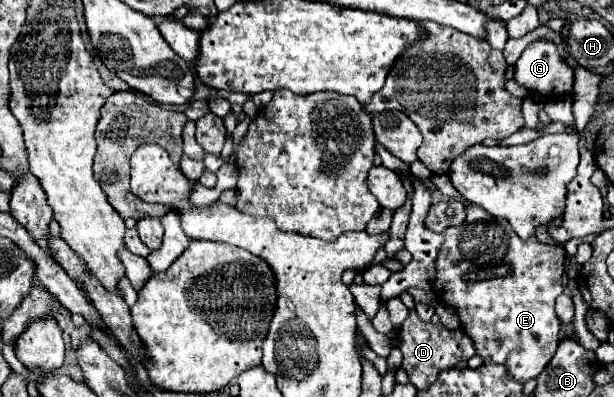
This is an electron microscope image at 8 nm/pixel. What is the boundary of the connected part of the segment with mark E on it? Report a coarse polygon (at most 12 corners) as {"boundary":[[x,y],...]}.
{"boundary":[[467,205],[433,291],[483,363],[537,377],[565,251]]}

